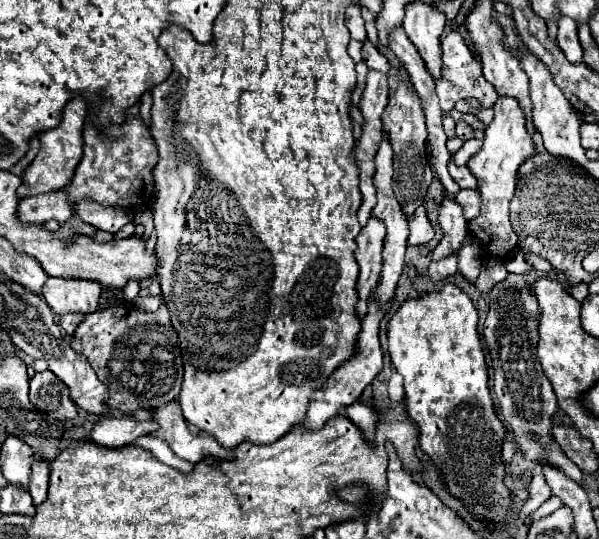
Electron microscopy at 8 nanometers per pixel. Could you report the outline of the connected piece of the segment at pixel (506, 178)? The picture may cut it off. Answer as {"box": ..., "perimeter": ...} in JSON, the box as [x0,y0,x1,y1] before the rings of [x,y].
{"box":[468,98,536,258],"perimeter":[[[498,98],[498,102],[494,104],[494,120],[490,122],[490,126],[486,126],[484,130],[484,146],[482,150],[472,156],[468,160],[468,168],[474,174],[476,182],[478,182],[478,190],[480,190],[480,198],[482,198],[482,210],[480,216],[476,216],[474,220],[468,222],[470,234],[476,236],[476,240],[482,244],[482,250],[486,256],[494,256],[494,258],[508,258],[516,246],[518,246],[518,236],[512,230],[510,218],[508,218],[508,206],[510,200],[514,196],[514,188],[516,188],[516,174],[520,164],[532,156],[532,152],[536,152],[530,134],[526,132],[526,116],[518,106],[518,100],[514,98]]]}

